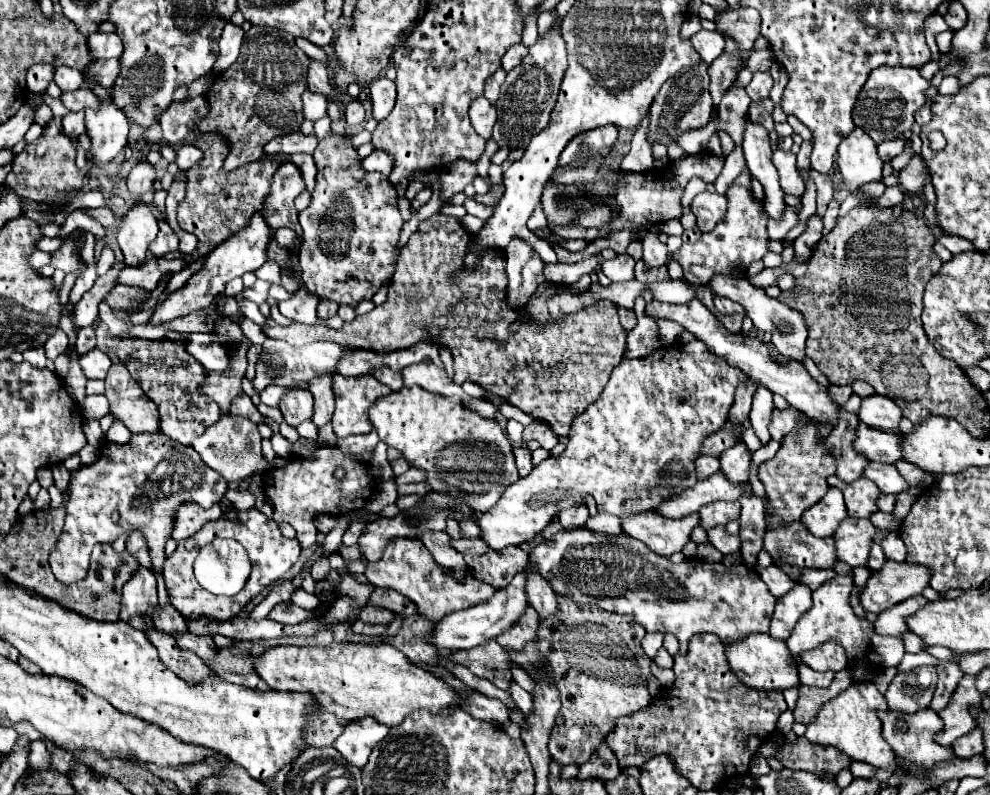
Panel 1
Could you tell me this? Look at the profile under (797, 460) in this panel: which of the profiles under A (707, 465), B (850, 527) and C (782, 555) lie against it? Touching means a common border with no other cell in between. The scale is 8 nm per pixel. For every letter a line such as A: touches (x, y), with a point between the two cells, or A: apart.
A: apart
B: apart
C: touches (783, 525)

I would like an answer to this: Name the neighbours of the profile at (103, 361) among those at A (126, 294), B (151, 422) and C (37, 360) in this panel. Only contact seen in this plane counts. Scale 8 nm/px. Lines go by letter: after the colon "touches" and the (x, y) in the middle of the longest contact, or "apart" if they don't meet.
A: apart
B: touches (107, 371)
C: apart

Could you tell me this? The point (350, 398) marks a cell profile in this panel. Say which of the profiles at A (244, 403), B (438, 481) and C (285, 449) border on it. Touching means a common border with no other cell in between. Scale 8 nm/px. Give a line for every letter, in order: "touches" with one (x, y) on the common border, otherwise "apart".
A: apart
B: touches (372, 405)
C: apart

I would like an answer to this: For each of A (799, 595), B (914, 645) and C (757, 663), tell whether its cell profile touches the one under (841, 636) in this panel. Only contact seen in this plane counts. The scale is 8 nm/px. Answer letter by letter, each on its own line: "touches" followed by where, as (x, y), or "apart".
A: touches (801, 616)
B: touches (903, 644)
C: touches (789, 652)

